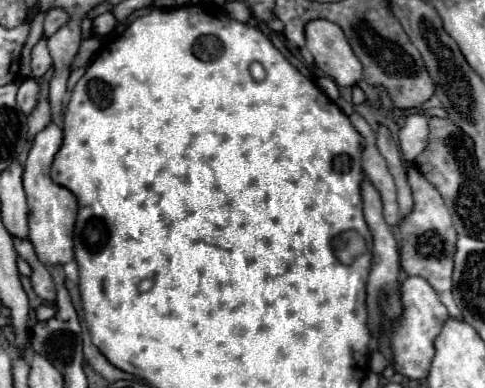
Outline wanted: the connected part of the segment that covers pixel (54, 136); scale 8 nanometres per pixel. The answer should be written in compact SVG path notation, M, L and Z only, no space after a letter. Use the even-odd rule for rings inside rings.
M53 123L47 125L41 133L37 133L29 157L25 161L25 173L23 173L23 189L27 193L27 203L29 203L29 241L33 243L39 261L47 267L65 265L75 259L73 227L77 217L77 199L69 189L55 185L49 177L49 169L55 153L61 147L61 141L63 141L63 131Z

